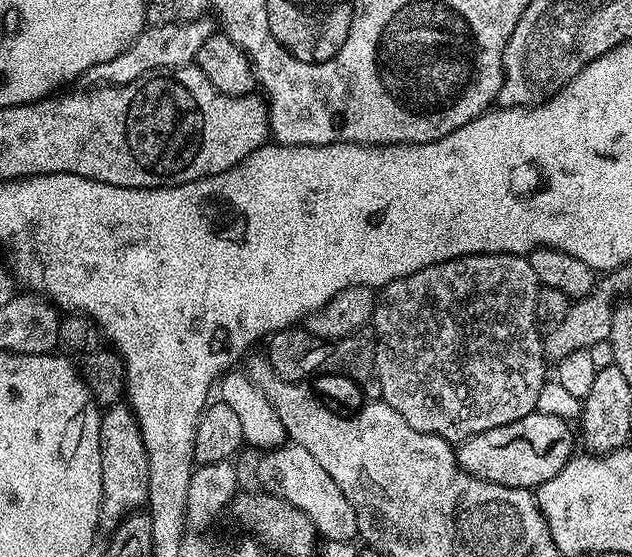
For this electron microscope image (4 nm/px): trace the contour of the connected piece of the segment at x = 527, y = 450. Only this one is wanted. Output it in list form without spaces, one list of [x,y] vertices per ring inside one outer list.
[[[536,411],[525,415],[525,419],[468,437],[457,449],[459,465],[466,473],[482,481],[534,491],[553,479],[553,475],[557,475],[557,471],[571,460],[571,428],[560,417]]]

